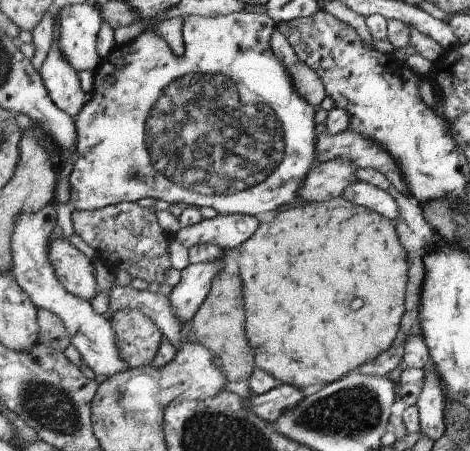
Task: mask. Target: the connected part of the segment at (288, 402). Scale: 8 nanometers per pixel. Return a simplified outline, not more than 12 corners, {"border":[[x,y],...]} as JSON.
{"border":[[248,381],[224,389],[246,400],[248,409],[274,423],[299,405],[308,391],[280,383],[269,392],[251,392]]}

